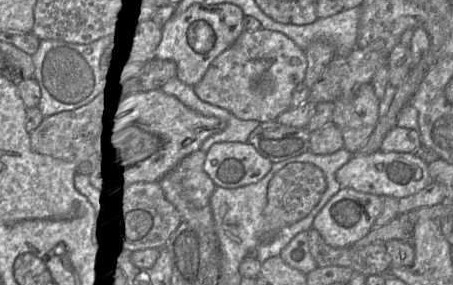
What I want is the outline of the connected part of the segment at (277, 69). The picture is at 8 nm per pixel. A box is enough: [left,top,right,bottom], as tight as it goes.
[194,29,306,123]

